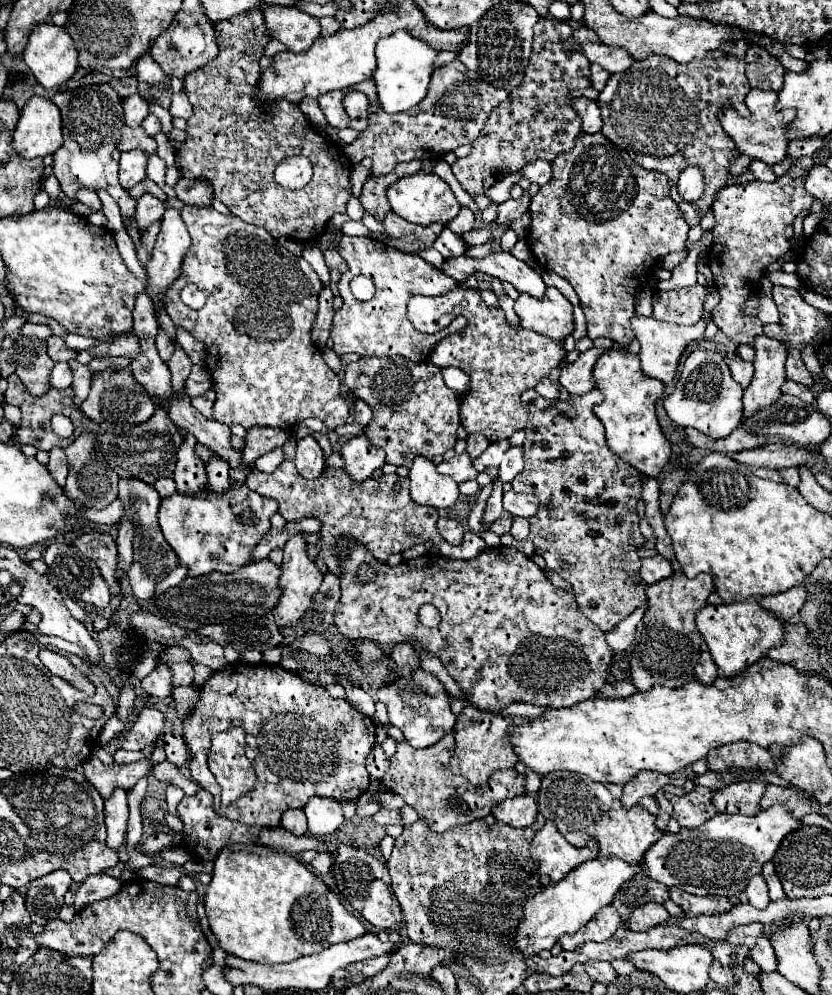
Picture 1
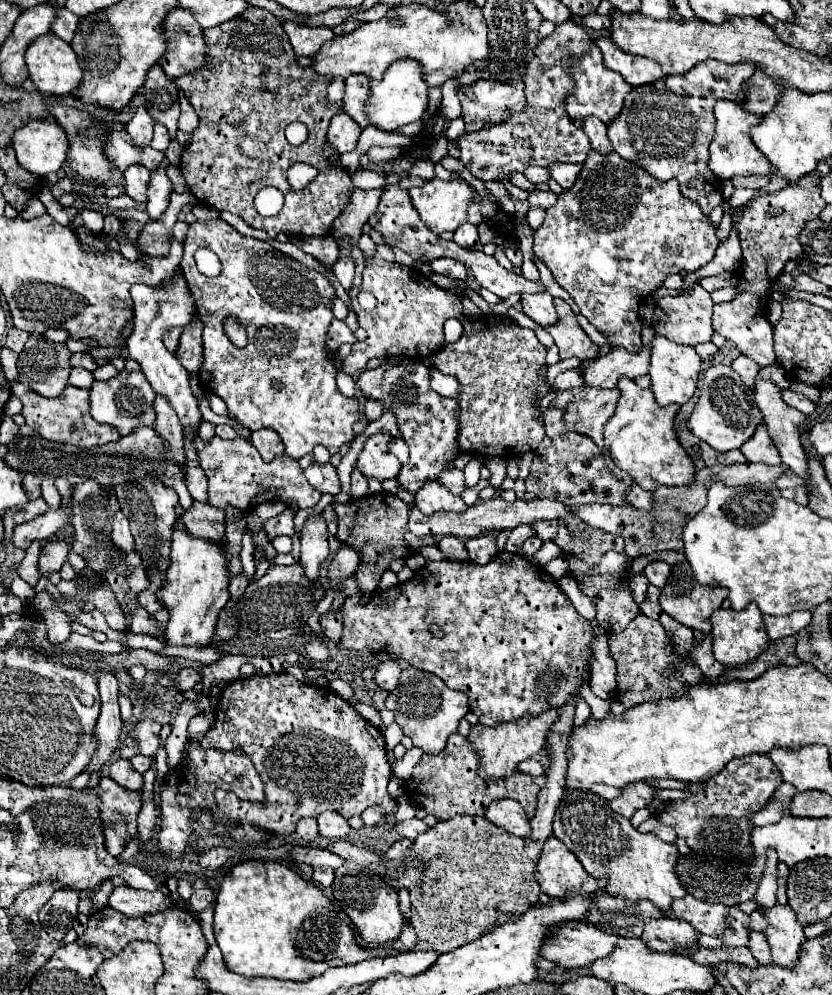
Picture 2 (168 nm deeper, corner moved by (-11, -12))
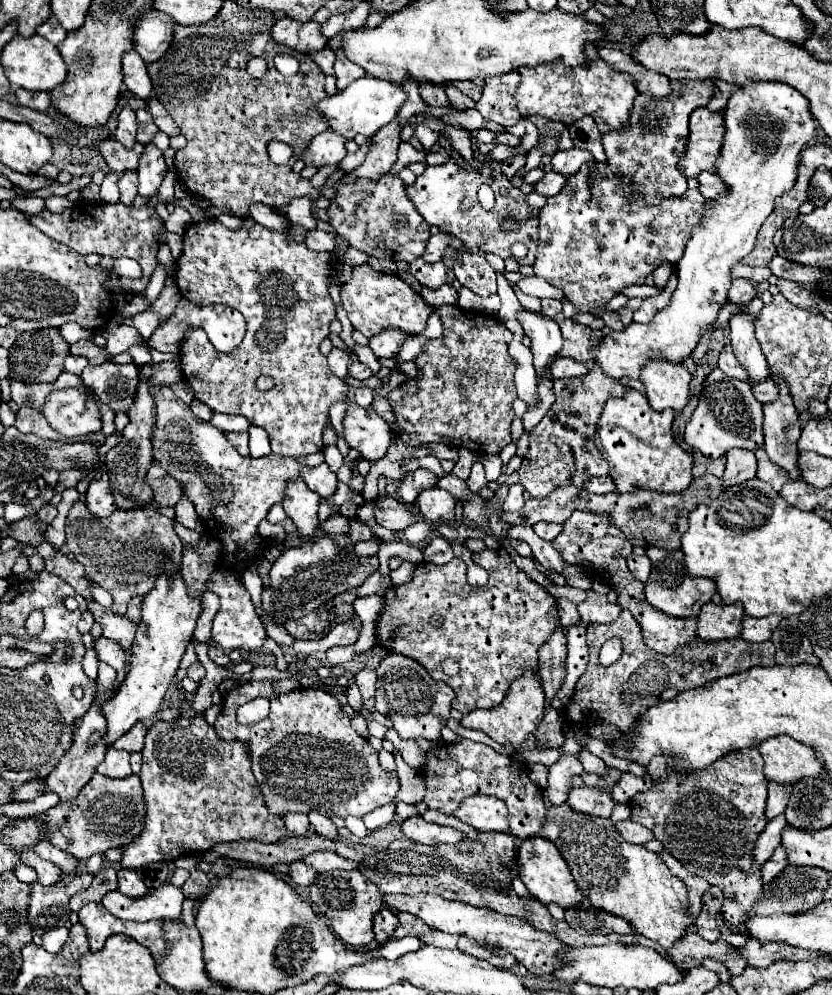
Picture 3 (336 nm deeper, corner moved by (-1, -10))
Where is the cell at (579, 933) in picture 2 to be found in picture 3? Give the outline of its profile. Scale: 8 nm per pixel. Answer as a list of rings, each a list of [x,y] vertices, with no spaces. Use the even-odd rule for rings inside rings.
[[[424,892],[414,894],[414,896],[408,896],[408,894],[382,894],[382,896],[384,896],[384,906],[388,910],[414,914],[434,930],[448,932],[448,934],[460,934],[460,936],[466,936],[478,944],[486,942],[486,944],[492,944],[496,948],[502,948],[506,952],[510,952],[516,958],[516,962],[526,966],[526,970],[532,974],[538,974],[538,976],[552,974],[560,966],[558,952],[562,948],[566,948],[566,944],[556,940],[554,934],[538,932],[526,920],[498,914],[498,912],[488,910],[488,908],[476,908],[476,906],[470,906],[464,902],[444,900],[442,896],[432,896],[432,894],[424,894]]]

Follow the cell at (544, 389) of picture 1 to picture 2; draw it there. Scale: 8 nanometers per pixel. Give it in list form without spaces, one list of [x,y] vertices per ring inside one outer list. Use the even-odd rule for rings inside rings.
[[[566,370],[556,378],[556,388],[558,390],[568,390],[568,388],[580,388],[584,384],[582,376],[576,370]]]

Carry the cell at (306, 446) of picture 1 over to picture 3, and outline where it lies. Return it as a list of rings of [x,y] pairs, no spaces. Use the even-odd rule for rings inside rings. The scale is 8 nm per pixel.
[[[320,464],[316,468],[304,466],[300,476],[308,484],[308,488],[312,488],[312,492],[316,492],[322,498],[330,498],[338,488],[336,474],[328,468],[328,464]]]

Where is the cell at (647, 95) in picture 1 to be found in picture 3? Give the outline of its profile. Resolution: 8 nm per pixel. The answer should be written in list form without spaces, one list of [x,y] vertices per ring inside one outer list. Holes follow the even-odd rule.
[[[680,80],[672,82],[672,94],[656,100],[640,94],[630,114],[630,128],[608,132],[602,136],[608,166],[616,176],[626,178],[632,190],[648,202],[658,204],[664,198],[682,196],[686,192],[686,178],[678,172],[676,162],[682,158],[688,144],[688,118],[698,106],[706,106],[712,98],[712,80]]]

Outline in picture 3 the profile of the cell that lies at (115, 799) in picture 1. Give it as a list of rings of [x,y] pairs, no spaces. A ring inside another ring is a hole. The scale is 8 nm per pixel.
[[[94,774],[72,802],[60,802],[58,806],[40,814],[40,818],[14,820],[4,830],[4,838],[8,840],[10,848],[16,850],[32,848],[38,840],[48,840],[62,852],[68,852],[78,860],[88,860],[92,854],[104,854],[110,848],[120,848],[136,840],[144,828],[144,812],[146,804],[138,774],[120,780]]]

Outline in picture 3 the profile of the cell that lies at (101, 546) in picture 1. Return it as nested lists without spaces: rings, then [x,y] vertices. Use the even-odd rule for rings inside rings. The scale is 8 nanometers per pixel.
[[[102,474],[98,480],[92,480],[86,492],[86,506],[90,514],[98,514],[98,516],[110,516],[116,510],[106,474]]]

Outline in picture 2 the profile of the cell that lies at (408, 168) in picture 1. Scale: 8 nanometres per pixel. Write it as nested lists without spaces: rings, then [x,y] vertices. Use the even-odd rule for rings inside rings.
[[[416,160],[410,168],[412,176],[420,176],[424,180],[432,180],[434,178],[434,162],[432,160]]]

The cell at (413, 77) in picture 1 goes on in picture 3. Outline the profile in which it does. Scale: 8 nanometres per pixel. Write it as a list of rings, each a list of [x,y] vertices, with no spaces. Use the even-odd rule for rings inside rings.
[[[364,76],[352,82],[348,88],[338,90],[334,96],[320,100],[316,112],[320,112],[320,116],[326,118],[328,126],[334,132],[338,132],[348,140],[352,140],[356,134],[372,138],[382,126],[386,126],[396,116],[396,110],[404,104],[404,100],[406,100],[406,92],[402,90],[402,86],[374,76]]]

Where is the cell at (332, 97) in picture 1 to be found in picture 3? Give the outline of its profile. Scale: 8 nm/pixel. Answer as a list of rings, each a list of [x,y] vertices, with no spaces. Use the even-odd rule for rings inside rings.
[[[328,128],[310,142],[310,146],[302,154],[302,160],[306,166],[316,166],[316,168],[326,164],[338,164],[346,156],[344,142],[346,138]]]

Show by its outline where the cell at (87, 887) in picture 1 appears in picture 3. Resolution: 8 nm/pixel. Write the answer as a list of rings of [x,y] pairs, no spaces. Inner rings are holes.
[[[164,884],[158,890],[150,892],[144,898],[128,898],[122,892],[114,890],[108,892],[102,900],[104,908],[122,920],[136,920],[136,922],[148,922],[148,920],[176,920],[182,912],[184,902],[182,888],[174,884]]]

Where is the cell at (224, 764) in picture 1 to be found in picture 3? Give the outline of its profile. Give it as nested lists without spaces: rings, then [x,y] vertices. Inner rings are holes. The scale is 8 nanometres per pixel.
[[[202,714],[164,722],[158,720],[148,728],[146,742],[142,748],[142,788],[146,798],[146,824],[132,844],[122,850],[120,866],[136,870],[150,862],[174,862],[178,856],[196,856],[210,852],[220,842],[238,842],[238,840],[258,840],[258,842],[278,842],[288,836],[284,820],[272,816],[264,804],[262,792],[252,776],[250,752],[248,746],[240,740],[224,742],[214,732],[214,728],[204,720]]]

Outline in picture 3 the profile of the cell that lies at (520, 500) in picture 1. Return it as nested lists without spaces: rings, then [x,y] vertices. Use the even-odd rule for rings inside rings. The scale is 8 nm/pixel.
[[[540,522],[540,524],[534,524],[534,532],[536,532],[542,540],[552,542],[552,540],[562,532],[562,524],[548,524],[548,522]]]

